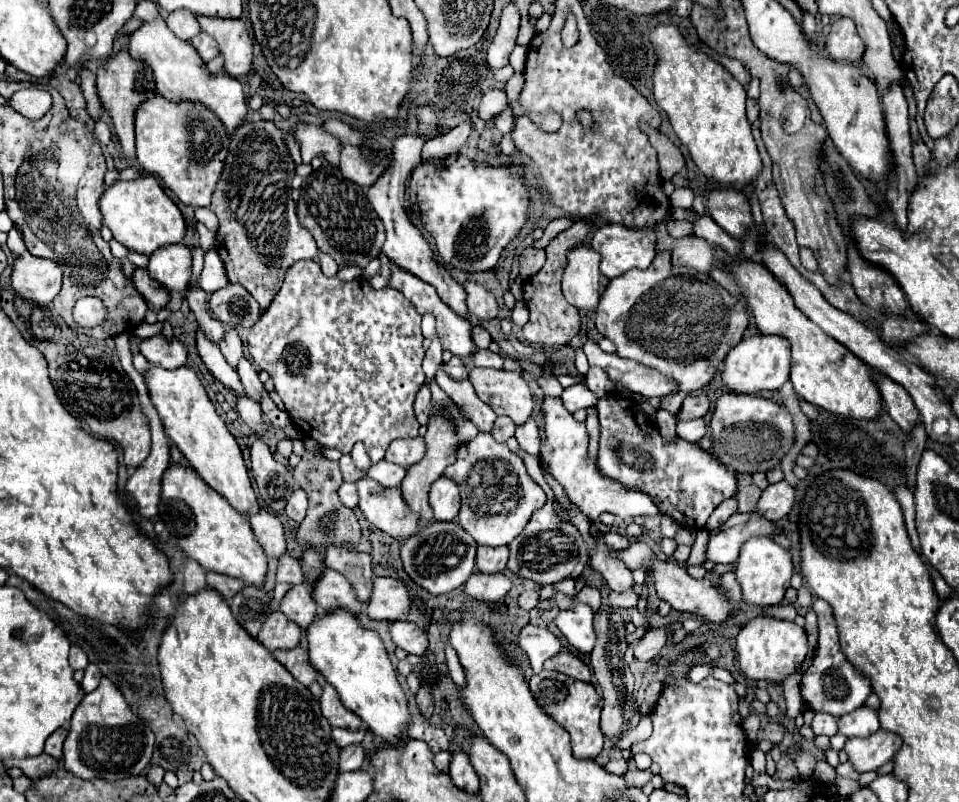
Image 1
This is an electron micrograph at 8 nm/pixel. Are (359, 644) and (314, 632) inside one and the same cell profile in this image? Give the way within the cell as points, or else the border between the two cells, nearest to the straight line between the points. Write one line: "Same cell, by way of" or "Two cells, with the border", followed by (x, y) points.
Same cell, by way of (352, 633)

